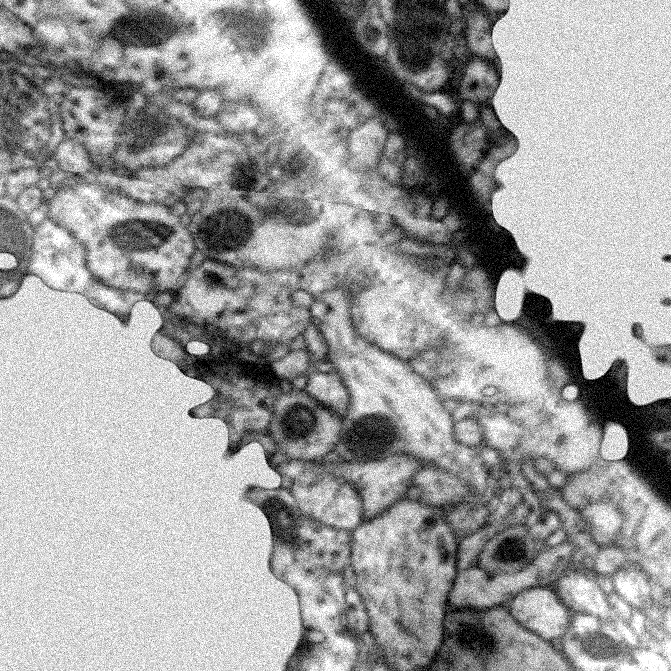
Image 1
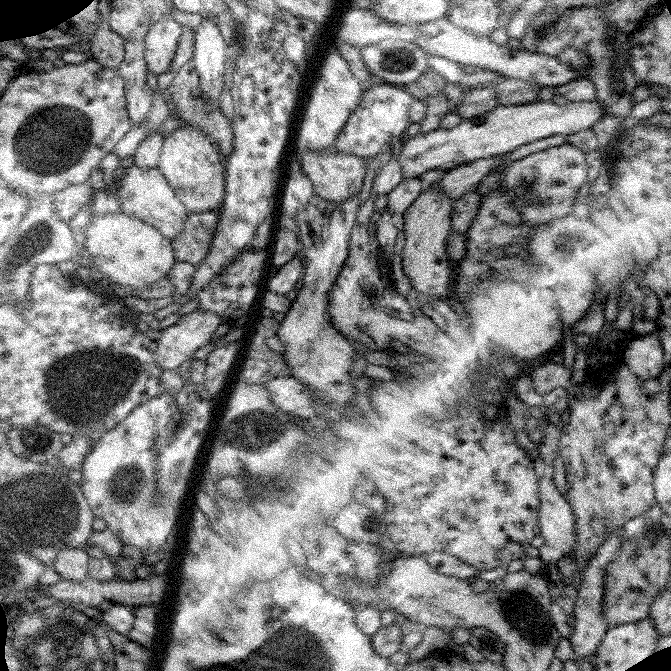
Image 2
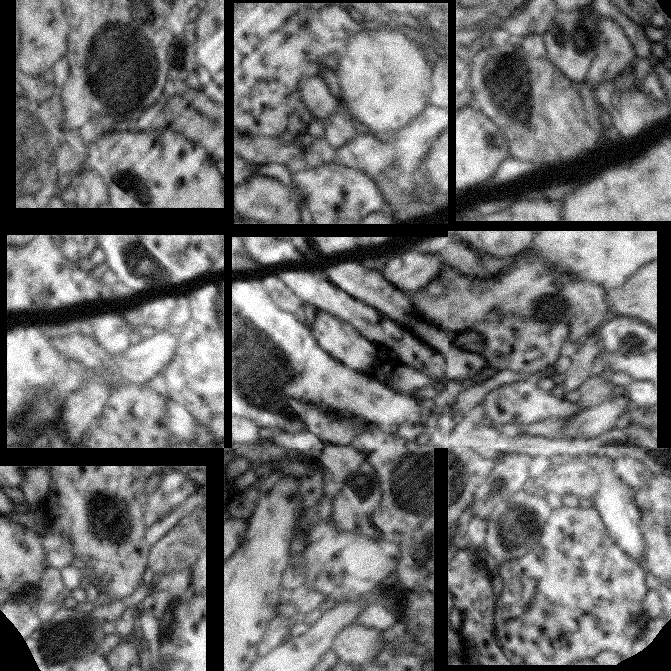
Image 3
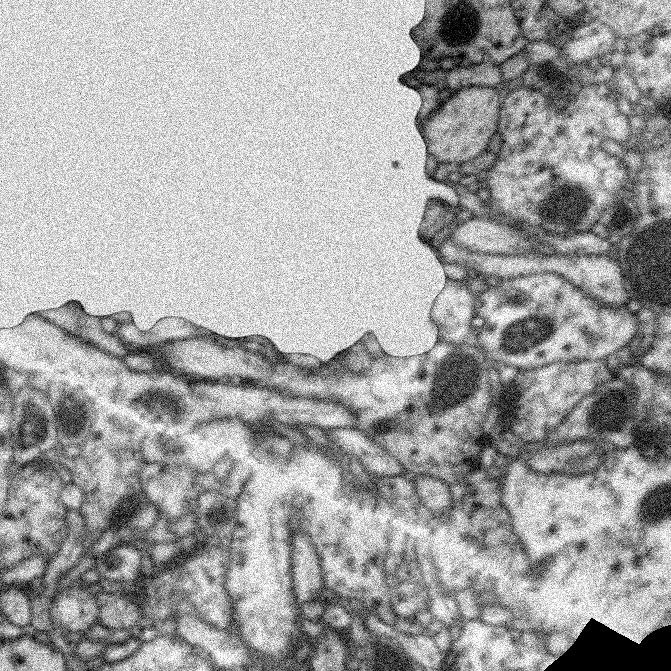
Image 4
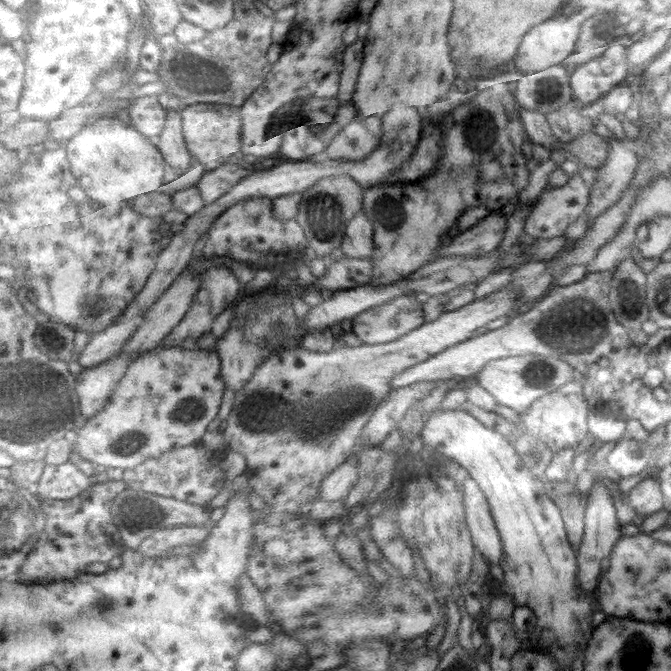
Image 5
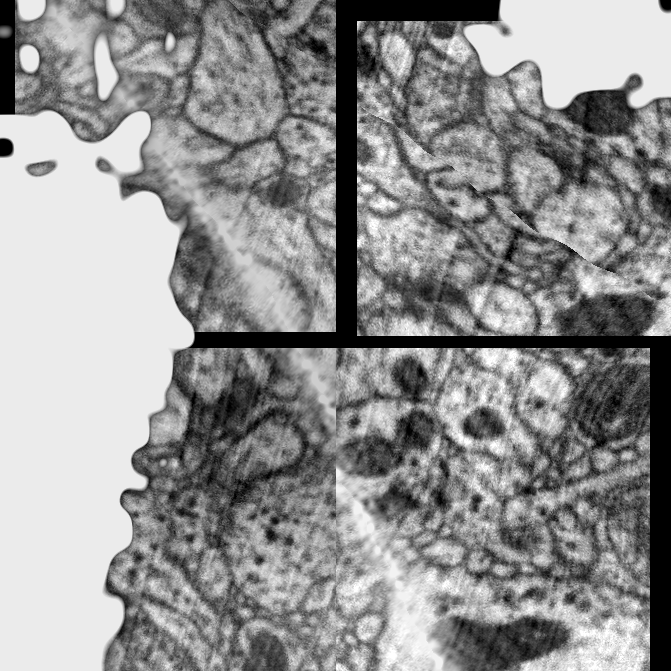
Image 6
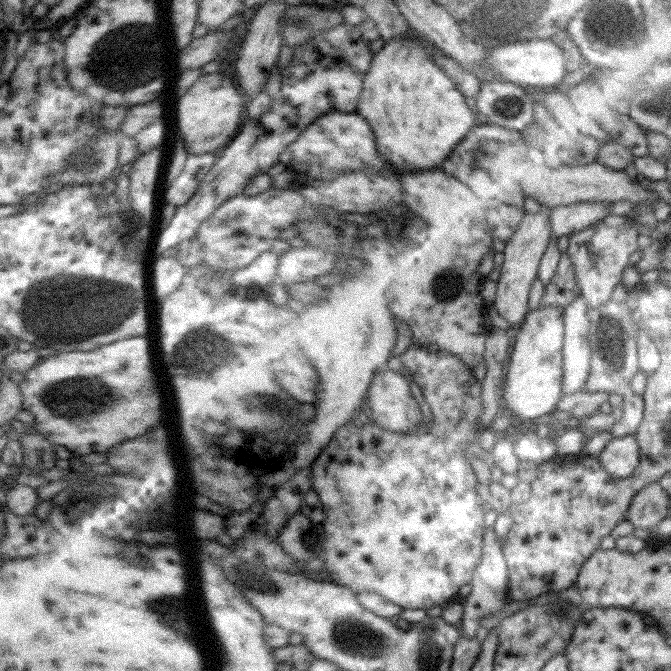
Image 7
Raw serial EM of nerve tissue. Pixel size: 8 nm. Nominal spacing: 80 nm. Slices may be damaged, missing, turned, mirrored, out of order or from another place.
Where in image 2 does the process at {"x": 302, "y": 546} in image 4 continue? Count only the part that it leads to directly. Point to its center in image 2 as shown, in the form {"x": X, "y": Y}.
{"x": 558, "y": 520}

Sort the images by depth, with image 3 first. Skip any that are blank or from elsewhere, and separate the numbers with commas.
3, 5, 4, 1, 6, 2, 7

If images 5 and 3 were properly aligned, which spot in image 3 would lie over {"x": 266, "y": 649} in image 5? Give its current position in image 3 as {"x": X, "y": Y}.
{"x": 27, "y": 475}

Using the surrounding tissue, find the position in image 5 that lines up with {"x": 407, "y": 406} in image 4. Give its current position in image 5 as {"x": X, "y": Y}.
{"x": 313, "y": 400}

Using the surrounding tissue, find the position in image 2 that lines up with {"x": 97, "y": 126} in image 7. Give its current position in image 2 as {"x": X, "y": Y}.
{"x": 43, "y": 208}

